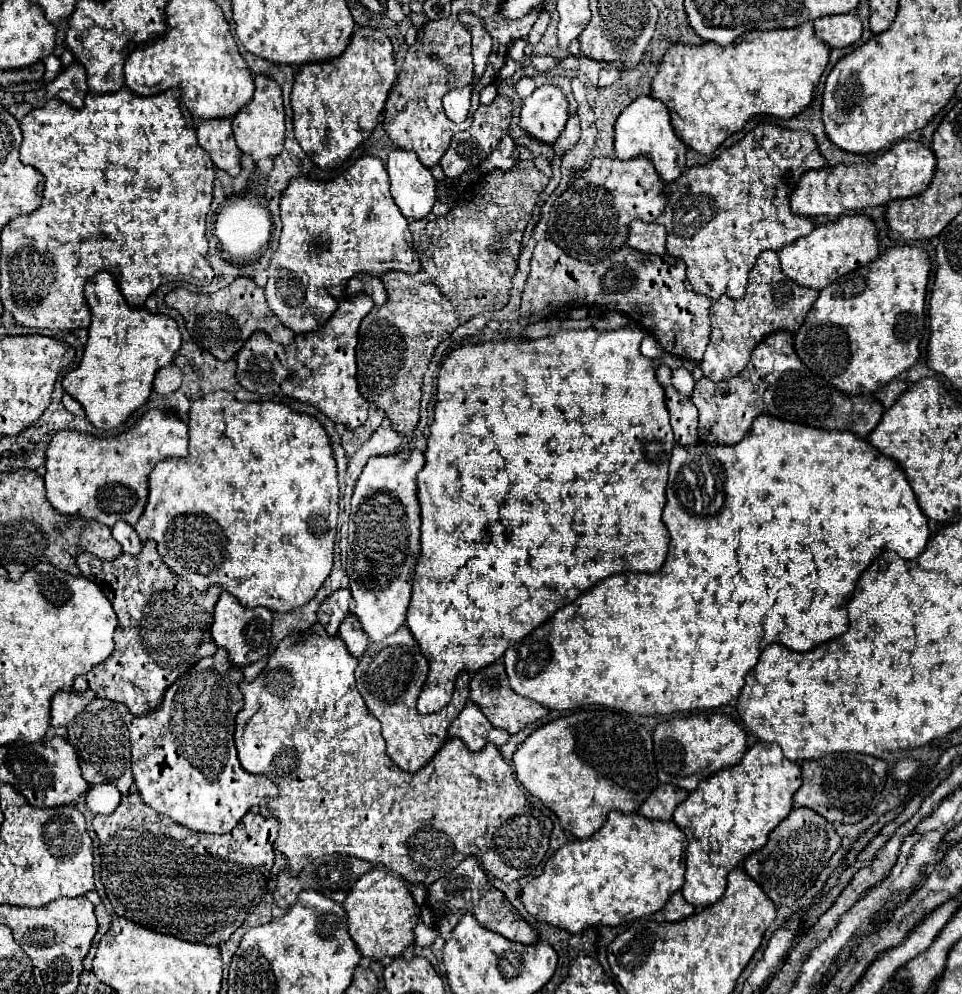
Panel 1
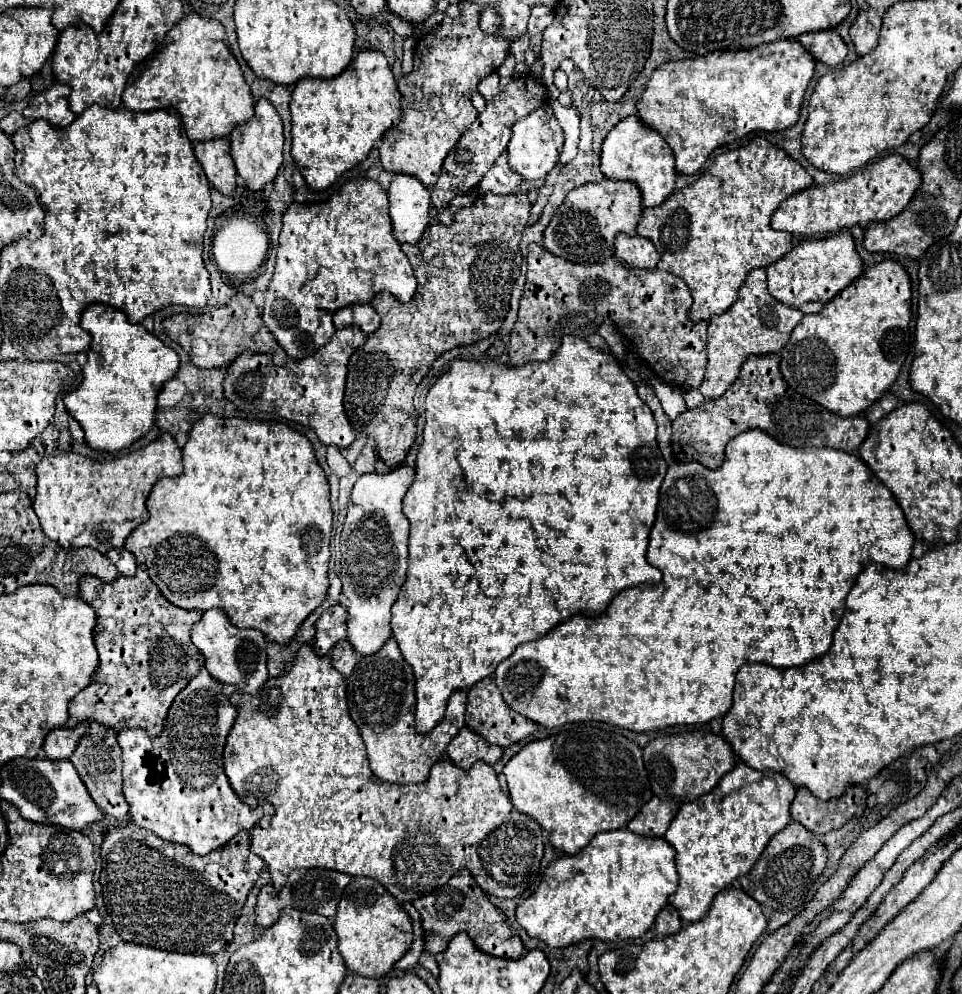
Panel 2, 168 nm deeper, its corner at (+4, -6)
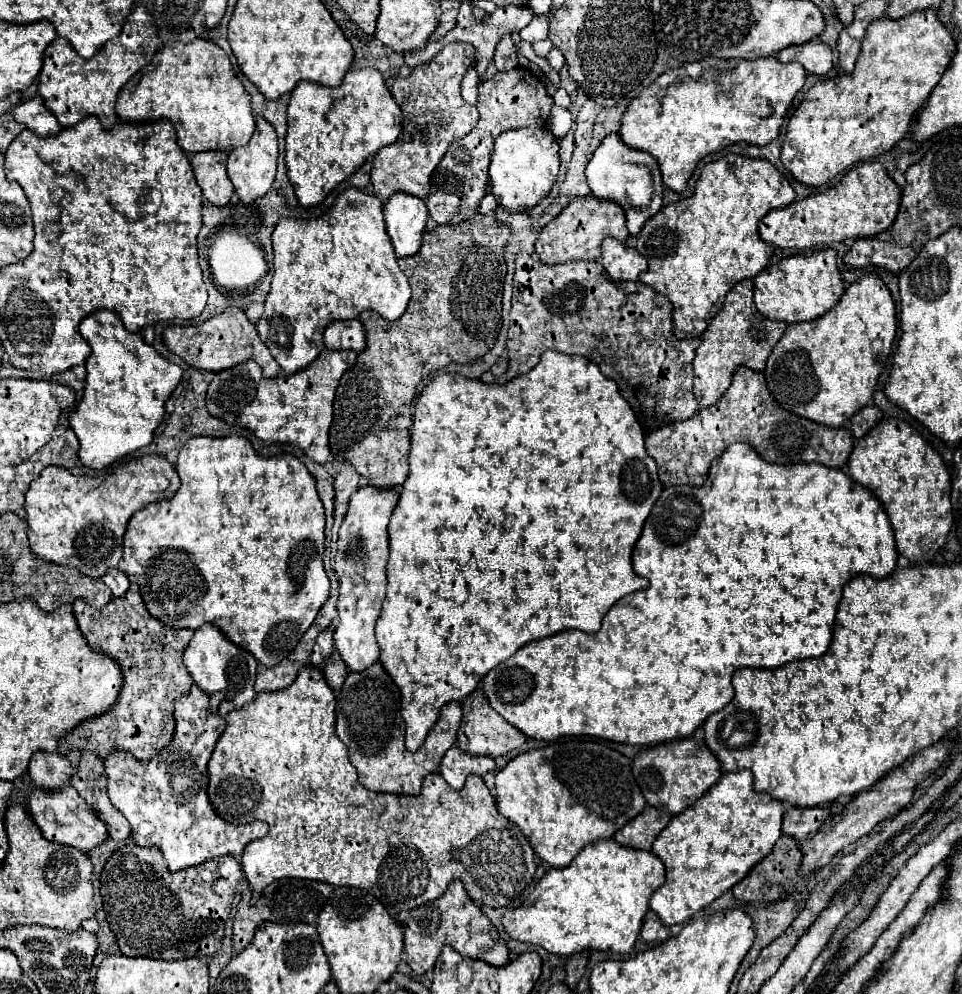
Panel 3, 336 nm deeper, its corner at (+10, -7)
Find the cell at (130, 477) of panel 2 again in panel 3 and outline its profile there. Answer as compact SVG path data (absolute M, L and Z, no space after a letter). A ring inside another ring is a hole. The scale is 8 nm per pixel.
M149 453L139 459L133 459L125 465L121 465L121 471L111 471L103 477L87 477L87 475L73 475L65 467L49 465L43 469L43 473L31 481L29 491L27 491L27 501L25 501L25 511L27 511L27 523L29 523L29 541L31 541L31 551L39 555L45 561L61 563L61 565L73 565L77 567L83 575L89 577L103 577L107 569L117 567L121 561L121 545L123 545L123 535L127 529L127 521L143 509L145 505L159 501L163 497L169 497L177 491L179 487L179 475L175 467L159 453Z

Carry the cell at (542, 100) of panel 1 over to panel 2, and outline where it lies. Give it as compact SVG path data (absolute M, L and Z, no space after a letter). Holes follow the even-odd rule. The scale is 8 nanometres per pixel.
M551 106L537 108L537 112L531 112L529 116L515 122L511 140L507 144L507 160L509 160L509 168L521 174L523 180L529 182L543 180L555 168L561 152L563 152L563 130L555 120Z

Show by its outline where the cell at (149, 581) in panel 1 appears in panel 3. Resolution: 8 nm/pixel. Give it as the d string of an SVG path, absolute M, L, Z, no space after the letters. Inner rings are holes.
M135 583L125 595L113 597L103 609L95 609L93 605L87 605L87 601L75 601L73 611L89 647L119 663L123 685L115 705L111 705L107 713L91 717L91 721L81 721L59 739L59 751L67 753L71 747L91 749L105 759L113 749L123 749L141 761L151 759L171 741L175 731L173 705L183 693L189 693L193 683L183 665L183 649L191 641L193 629L171 629L161 621L155 621L155 617L147 613L139 585Z

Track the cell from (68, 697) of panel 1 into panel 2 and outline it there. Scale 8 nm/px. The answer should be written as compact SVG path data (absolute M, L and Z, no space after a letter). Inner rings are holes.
M79 724L77 728L69 730L69 728L57 728L53 732L49 732L49 736L45 738L43 750L45 750L45 758L47 760L69 760L71 754L75 752L79 740L89 732L89 726Z

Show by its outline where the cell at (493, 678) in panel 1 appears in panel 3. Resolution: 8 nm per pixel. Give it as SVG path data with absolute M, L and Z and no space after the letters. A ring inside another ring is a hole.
M481 687L475 689L471 695L467 695L461 701L461 707L463 707L463 719L461 719L461 727L457 731L457 747L471 755L499 757L499 755L513 751L527 739L527 737L523 737L523 733L519 733L519 729L509 725L509 721L503 721L503 717L499 717L499 713L495 713L495 709L489 707L489 701Z

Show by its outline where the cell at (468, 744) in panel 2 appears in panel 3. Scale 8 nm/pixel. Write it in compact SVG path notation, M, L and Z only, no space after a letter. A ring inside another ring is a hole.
M453 745L441 761L441 775L453 787L461 789L465 785L467 775L485 775L495 769L493 757L471 757L471 753L463 753L457 745Z

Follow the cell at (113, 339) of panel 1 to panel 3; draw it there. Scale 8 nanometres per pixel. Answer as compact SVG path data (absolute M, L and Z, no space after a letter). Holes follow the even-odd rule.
M107 309L85 317L79 331L91 345L91 355L85 361L85 393L79 405L69 413L69 425L81 443L81 463L89 469L103 469L151 443L153 431L165 413L163 403L181 381L183 371L147 345L141 333L127 331L119 317Z

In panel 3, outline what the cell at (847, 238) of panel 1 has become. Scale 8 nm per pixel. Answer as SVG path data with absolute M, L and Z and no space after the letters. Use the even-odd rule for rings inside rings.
M831 247L815 249L807 253L797 253L793 257L781 259L779 263L767 267L755 277L755 305L757 309L775 321L811 321L835 307L845 293L845 283L837 267L837 251Z

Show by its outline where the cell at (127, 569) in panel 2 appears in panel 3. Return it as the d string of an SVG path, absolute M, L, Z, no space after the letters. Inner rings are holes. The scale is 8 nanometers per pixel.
M109 569L105 575L103 575L103 581L111 587L113 591L113 597L121 597L127 589L129 589L129 579L123 571L119 569Z

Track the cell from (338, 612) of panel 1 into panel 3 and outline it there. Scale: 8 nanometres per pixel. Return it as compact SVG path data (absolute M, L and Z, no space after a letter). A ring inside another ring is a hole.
M329 625L327 629L323 629L313 645L313 653L311 653L311 665L315 667L323 667L325 659L333 653L333 633L335 633L335 625Z

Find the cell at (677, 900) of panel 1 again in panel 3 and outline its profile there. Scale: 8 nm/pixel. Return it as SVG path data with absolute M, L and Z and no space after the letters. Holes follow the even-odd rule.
M647 911L643 929L641 929L641 937L651 943L661 943L669 937L669 929L659 921L659 915L655 911Z

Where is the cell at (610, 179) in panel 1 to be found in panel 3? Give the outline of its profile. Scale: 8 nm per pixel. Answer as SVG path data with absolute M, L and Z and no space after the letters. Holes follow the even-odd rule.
M575 197L569 201L569 205L553 219L549 221L535 243L535 249L539 253L539 259L545 263L567 263L567 261L597 261L601 253L601 241L605 237L615 237L619 241L627 239L627 227L623 209L615 205L613 201L599 201L597 197Z

